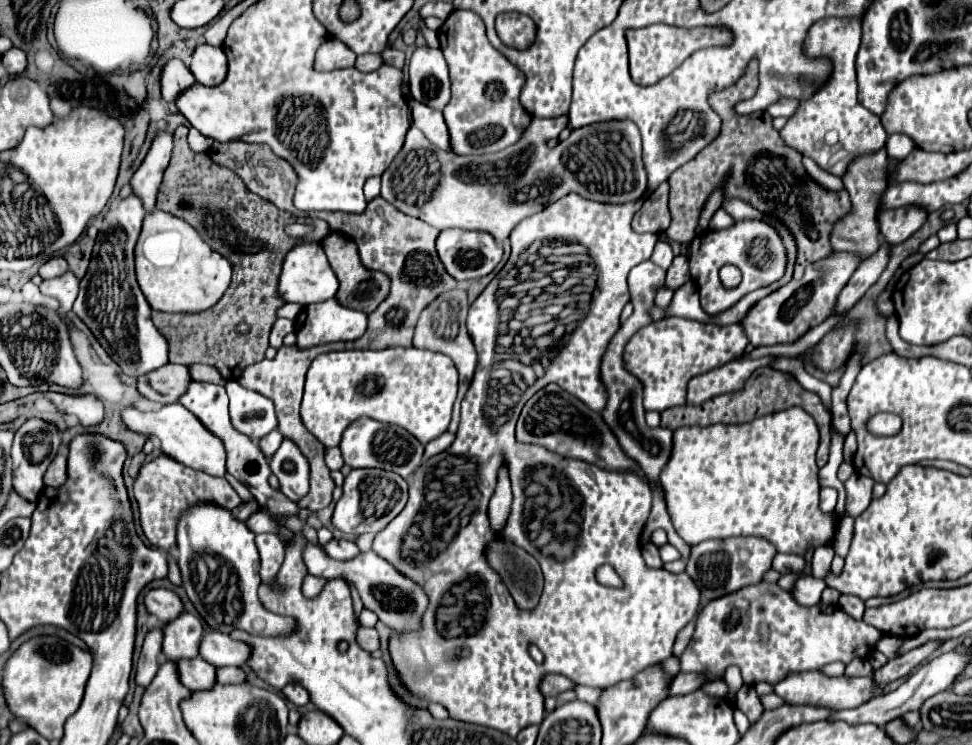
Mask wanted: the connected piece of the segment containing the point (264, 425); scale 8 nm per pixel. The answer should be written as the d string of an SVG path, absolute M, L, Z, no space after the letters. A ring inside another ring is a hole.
M229 380L225 388L229 394L231 424L237 432L243 432L253 442L259 442L261 436L267 436L277 428L275 408L269 398L239 386L235 380Z

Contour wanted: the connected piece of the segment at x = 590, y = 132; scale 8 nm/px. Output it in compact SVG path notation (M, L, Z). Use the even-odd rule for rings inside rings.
M609 120L577 128L555 148L549 148L535 132L525 128L521 142L497 154L459 156L435 150L435 158L441 176L423 202L415 200L417 184L401 182L403 166L399 164L399 158L381 174L381 196L403 214L419 216L419 220L439 230L483 230L493 234L497 242L507 240L523 218L543 210L569 192L577 192L595 202L623 204L639 200L647 188L641 160L641 134L631 120ZM525 164L529 166L525 168Z

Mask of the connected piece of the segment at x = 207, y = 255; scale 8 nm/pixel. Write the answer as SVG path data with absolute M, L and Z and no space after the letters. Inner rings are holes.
M153 210L145 216L143 220L143 230L135 246L135 272L137 272L137 282L153 310L161 312L203 312L211 308L227 290L231 282L231 264L225 256L215 252L201 236L197 236L197 230L185 220L169 216L167 212Z

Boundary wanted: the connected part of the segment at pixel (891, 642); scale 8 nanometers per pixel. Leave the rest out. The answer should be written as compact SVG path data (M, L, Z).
M883 636L881 640L879 640L879 644L877 644L877 650L879 652L883 652L887 658L895 658L895 652L897 652L897 648L901 646L901 638L897 638L897 636Z

